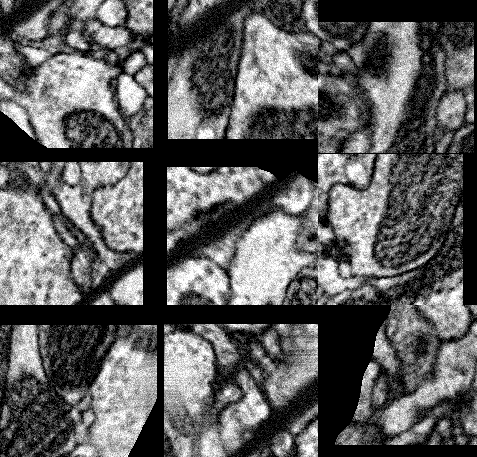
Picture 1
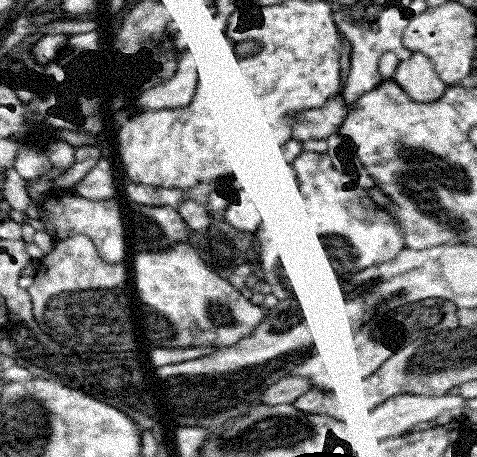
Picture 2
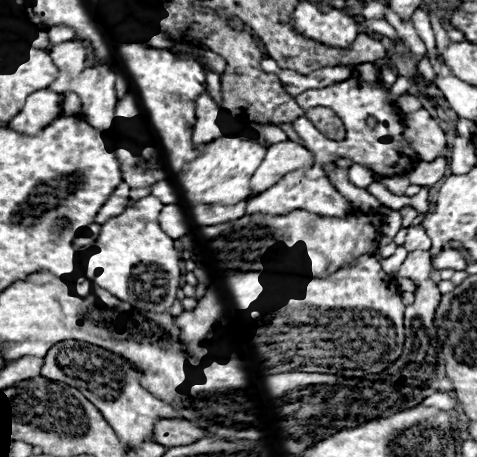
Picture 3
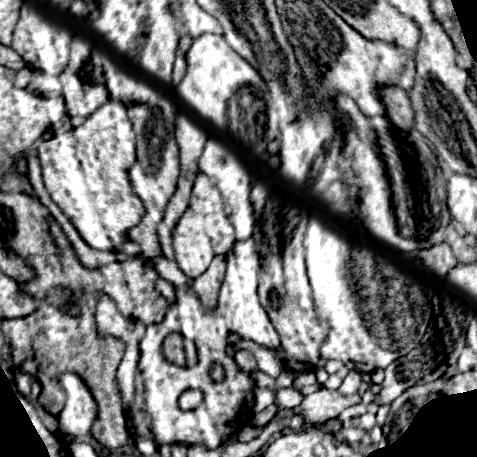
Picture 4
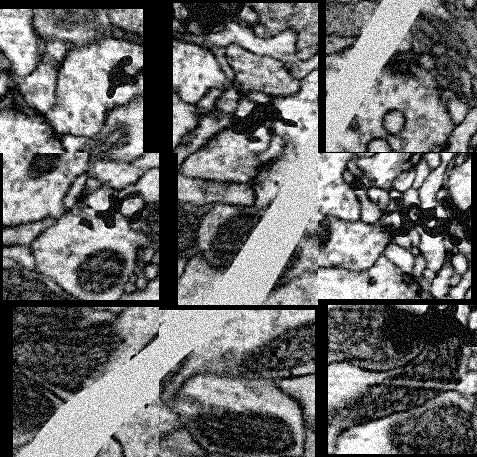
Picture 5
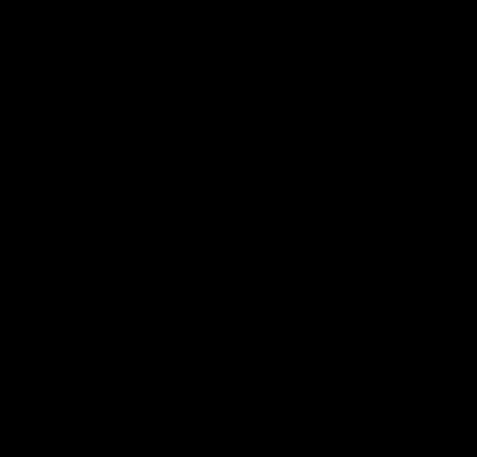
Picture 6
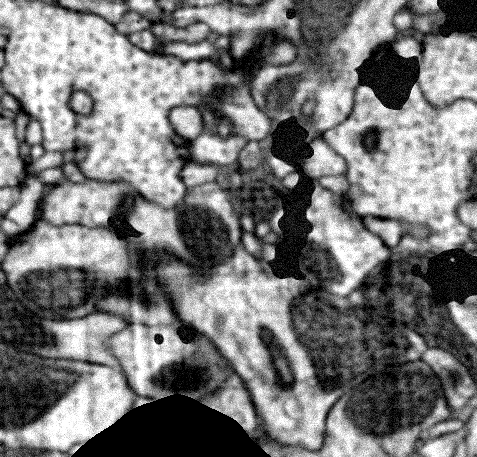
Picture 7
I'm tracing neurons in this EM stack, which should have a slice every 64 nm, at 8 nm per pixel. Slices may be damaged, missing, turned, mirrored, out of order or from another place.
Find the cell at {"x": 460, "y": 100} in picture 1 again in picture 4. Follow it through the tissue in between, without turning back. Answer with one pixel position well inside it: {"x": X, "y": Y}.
{"x": 400, "y": 112}

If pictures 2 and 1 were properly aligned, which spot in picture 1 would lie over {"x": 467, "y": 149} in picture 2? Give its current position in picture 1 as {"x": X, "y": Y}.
{"x": 200, "y": 182}

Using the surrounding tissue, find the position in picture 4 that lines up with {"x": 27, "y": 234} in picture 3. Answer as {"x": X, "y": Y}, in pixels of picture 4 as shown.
{"x": 162, "y": 8}

